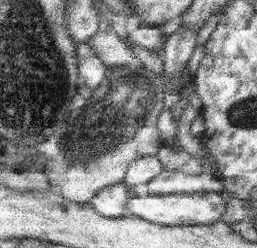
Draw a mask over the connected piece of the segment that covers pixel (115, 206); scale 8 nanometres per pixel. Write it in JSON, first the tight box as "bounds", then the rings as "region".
{"bounds":[89,183,131,218],"region":[[[125,183],[110,186],[102,190],[89,205],[100,215],[109,218],[131,216],[127,210],[131,189]]]}

